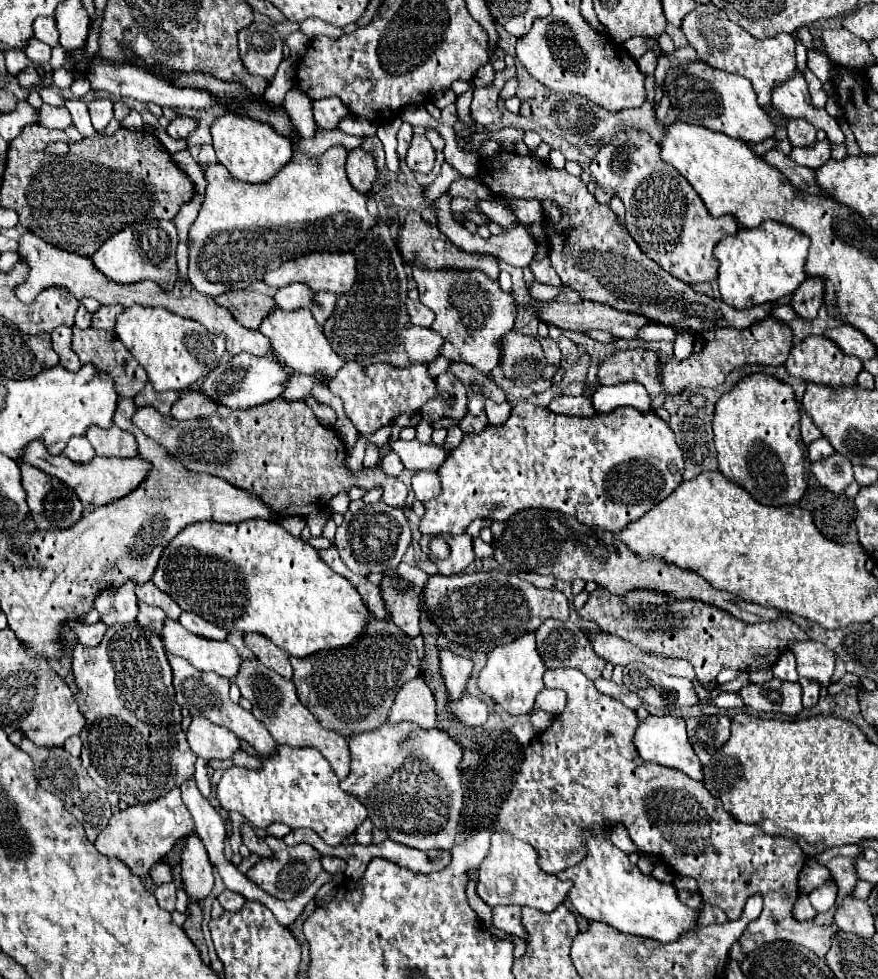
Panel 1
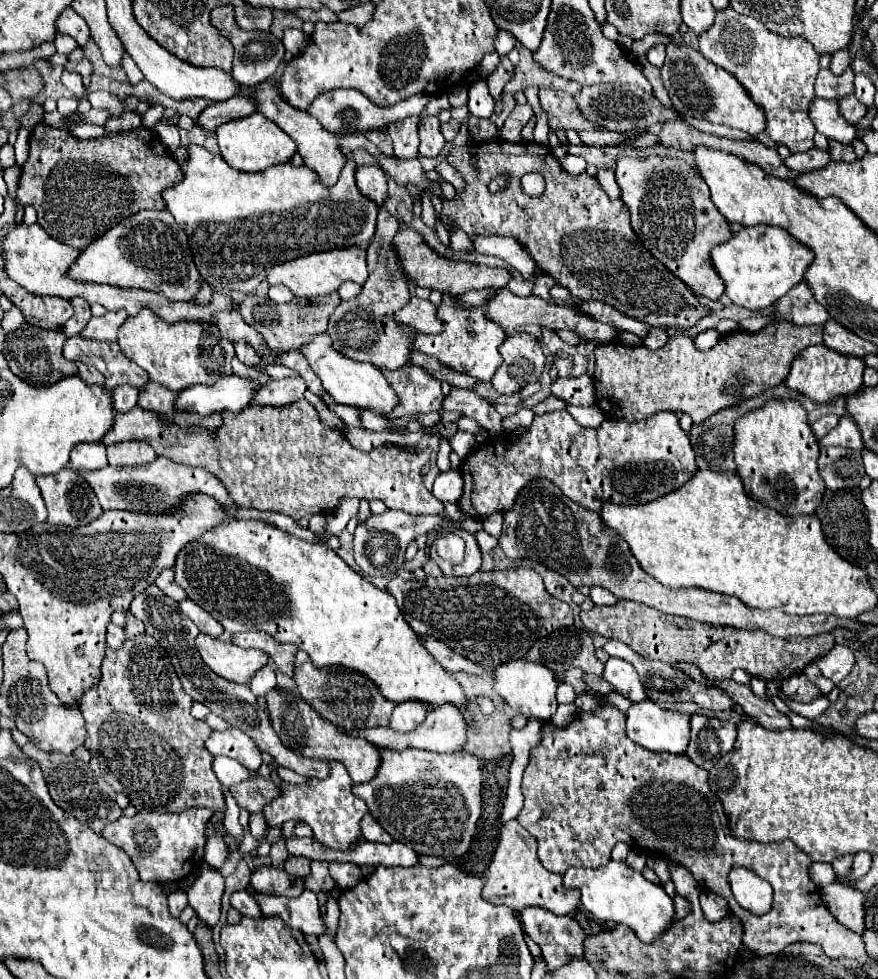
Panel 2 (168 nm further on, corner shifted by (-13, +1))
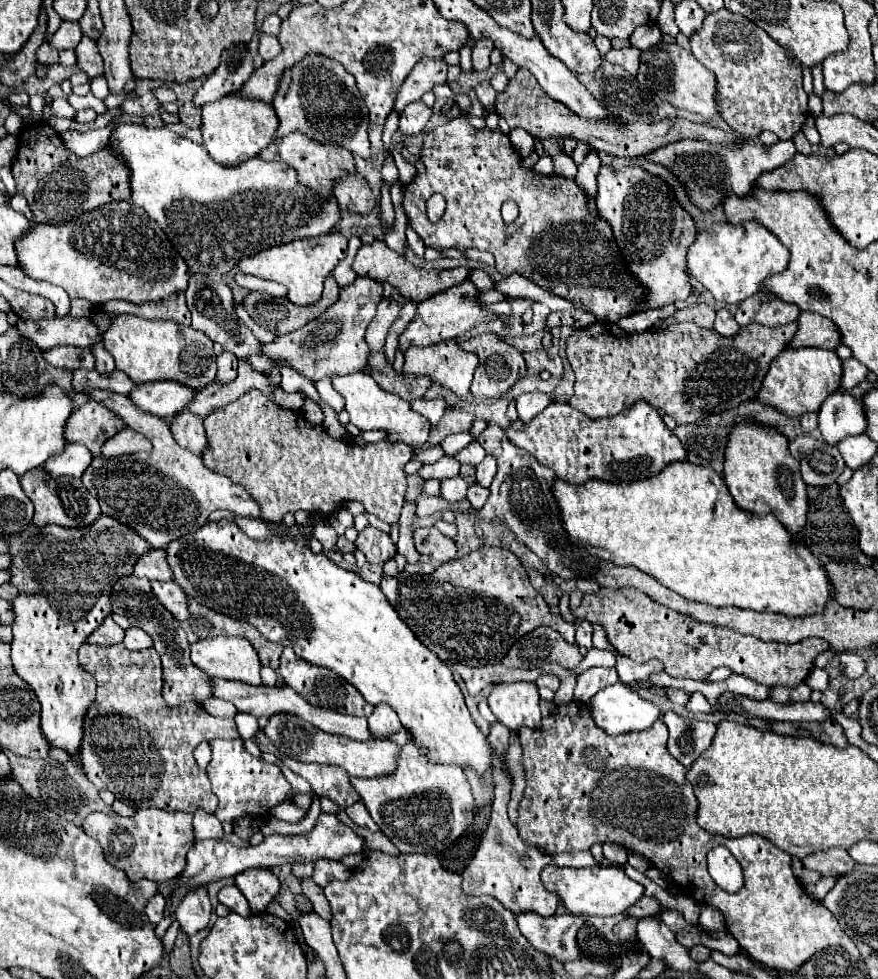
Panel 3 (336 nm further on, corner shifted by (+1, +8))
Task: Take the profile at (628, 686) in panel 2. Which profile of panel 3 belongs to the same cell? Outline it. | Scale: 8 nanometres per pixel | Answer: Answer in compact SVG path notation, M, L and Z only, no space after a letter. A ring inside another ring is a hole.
M590 668L584 674L578 676L576 688L574 688L574 700L588 702L600 688L606 688L610 684L618 682L618 674L614 668Z

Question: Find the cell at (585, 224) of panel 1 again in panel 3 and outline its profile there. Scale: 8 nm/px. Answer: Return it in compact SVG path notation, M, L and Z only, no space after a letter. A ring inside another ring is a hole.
M456 116L424 136L420 160L424 162L424 172L418 172L410 184L402 186L402 206L408 216L408 224L422 236L426 246L434 250L488 250L494 254L496 270L502 276L518 272L540 288L574 302L584 312L594 314L600 322L618 322L646 296L644 288L626 272L610 224L606 224L606 220L600 216L592 218L588 212L586 194L582 188L574 180L562 176L544 176L522 168L520 156L514 152L508 136L500 130L476 130L468 120ZM434 192L440 192L446 198L446 212L438 222L430 222L426 216L426 200ZM506 200L514 200L520 208L520 216L512 224L506 224L500 214L500 208Z

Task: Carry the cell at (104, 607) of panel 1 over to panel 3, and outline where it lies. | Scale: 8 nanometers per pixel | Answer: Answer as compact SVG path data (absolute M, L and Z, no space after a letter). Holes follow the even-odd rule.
M130 628L126 630L126 636L124 636L124 646L128 650L144 650L144 648L152 648L152 640L146 632L142 632L140 628Z

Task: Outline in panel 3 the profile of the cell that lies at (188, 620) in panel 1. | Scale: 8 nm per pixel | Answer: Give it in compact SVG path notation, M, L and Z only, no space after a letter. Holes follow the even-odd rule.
M150 582L154 596L160 600L160 604L176 616L176 620L184 622L188 620L188 606L186 606L186 594L178 584L174 582Z

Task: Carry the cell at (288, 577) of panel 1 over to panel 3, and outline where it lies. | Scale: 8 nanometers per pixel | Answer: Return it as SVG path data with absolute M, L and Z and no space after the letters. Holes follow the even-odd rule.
M230 520L208 522L198 532L170 542L168 564L174 572L176 584L196 602L234 620L252 624L264 638L294 648L296 656L314 666L334 670L372 706L380 702L388 704L398 714L412 742L426 752L430 762L472 768L478 776L484 776L486 770L494 768L494 750L488 738L474 724L464 696L452 678L450 666L416 640L414 632L410 632L410 628L398 618L382 590L372 582L336 566L324 554L314 554L302 540L248 538Z

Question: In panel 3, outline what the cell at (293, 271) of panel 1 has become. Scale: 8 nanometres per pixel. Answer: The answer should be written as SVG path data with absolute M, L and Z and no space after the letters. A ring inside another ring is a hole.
M330 232L330 234L318 236L318 238L292 240L292 242L262 250L250 258L242 258L238 262L238 268L244 274L284 284L288 288L288 298L294 304L308 304L310 306L320 299L322 284L324 284L326 276L346 256L346 242L348 240L340 232Z

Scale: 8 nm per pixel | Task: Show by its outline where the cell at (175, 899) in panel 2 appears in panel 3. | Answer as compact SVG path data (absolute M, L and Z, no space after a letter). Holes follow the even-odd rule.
M154 894L154 896L148 900L144 912L146 912L146 916L148 916L148 920L150 920L152 924L158 924L158 922L164 918L164 908L166 908L166 898L164 898L162 894Z

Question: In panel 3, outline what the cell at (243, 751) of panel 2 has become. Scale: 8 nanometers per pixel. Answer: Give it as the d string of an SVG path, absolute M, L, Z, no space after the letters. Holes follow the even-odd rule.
M212 740L212 760L206 768L212 792L218 798L216 816L220 822L238 822L244 816L262 818L272 812L274 806L282 802L292 802L294 792L280 772L278 764L268 764L262 758L254 758L246 752L244 742L238 740Z

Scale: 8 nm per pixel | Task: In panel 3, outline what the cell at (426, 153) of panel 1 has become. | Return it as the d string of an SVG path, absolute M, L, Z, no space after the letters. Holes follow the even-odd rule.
M422 100L408 104L402 114L400 114L400 130L402 134L410 136L410 134L420 134L424 130L424 126L428 124L432 116L432 108L428 108Z

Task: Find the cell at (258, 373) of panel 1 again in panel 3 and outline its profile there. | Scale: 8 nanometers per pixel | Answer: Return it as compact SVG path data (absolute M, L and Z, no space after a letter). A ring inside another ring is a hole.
M154 382L154 384L136 384L130 392L130 400L138 404L144 412L150 412L160 418L170 418L190 404L194 392L182 384L174 382Z

